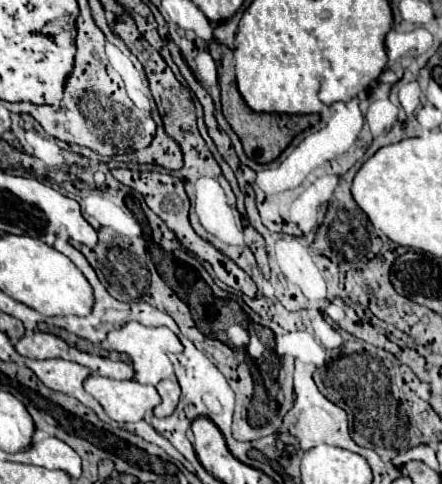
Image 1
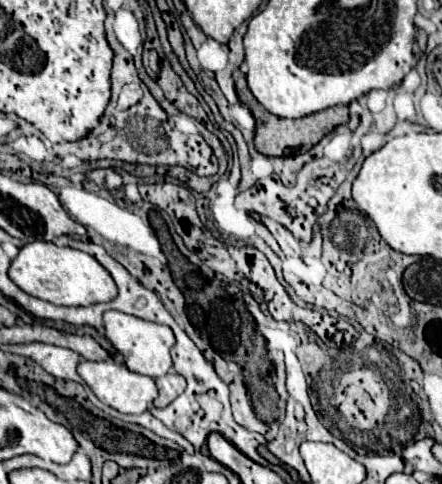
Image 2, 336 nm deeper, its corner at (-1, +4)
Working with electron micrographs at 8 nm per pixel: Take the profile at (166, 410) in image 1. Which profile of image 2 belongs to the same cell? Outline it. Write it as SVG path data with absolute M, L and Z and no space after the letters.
M173 372L157 378L155 382L157 382L157 388L159 388L159 396L155 398L153 404L157 408L165 408L185 390L185 378L179 376L179 374L173 374Z

